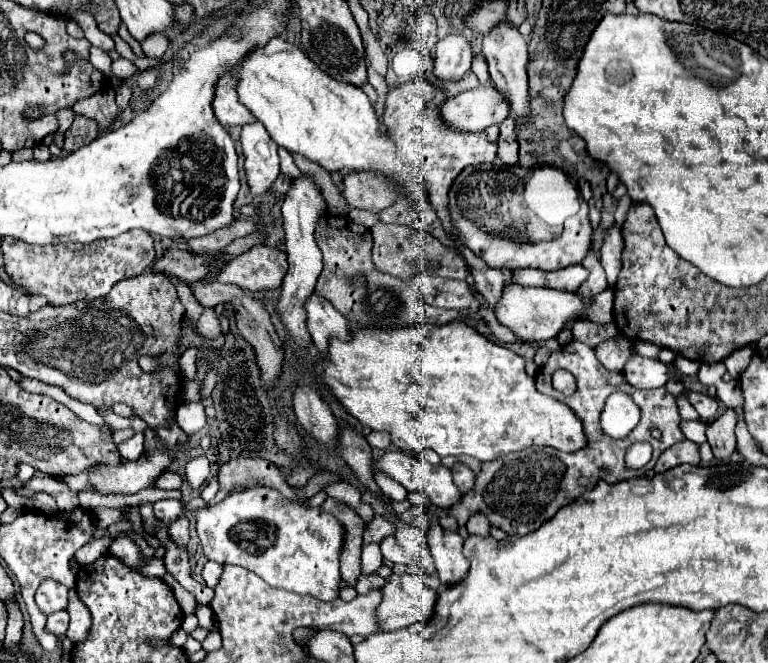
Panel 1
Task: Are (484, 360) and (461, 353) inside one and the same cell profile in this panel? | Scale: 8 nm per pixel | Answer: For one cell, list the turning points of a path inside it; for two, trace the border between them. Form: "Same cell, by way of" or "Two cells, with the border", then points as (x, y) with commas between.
Same cell, by way of (472, 358)

